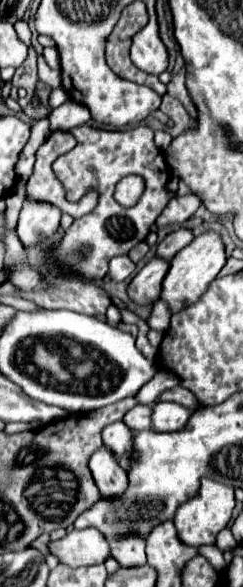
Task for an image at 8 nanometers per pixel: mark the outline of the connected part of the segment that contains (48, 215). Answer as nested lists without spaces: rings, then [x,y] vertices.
[[[24,201],[18,219],[18,237],[24,245],[42,245],[60,225],[60,209],[46,205],[46,201]]]

